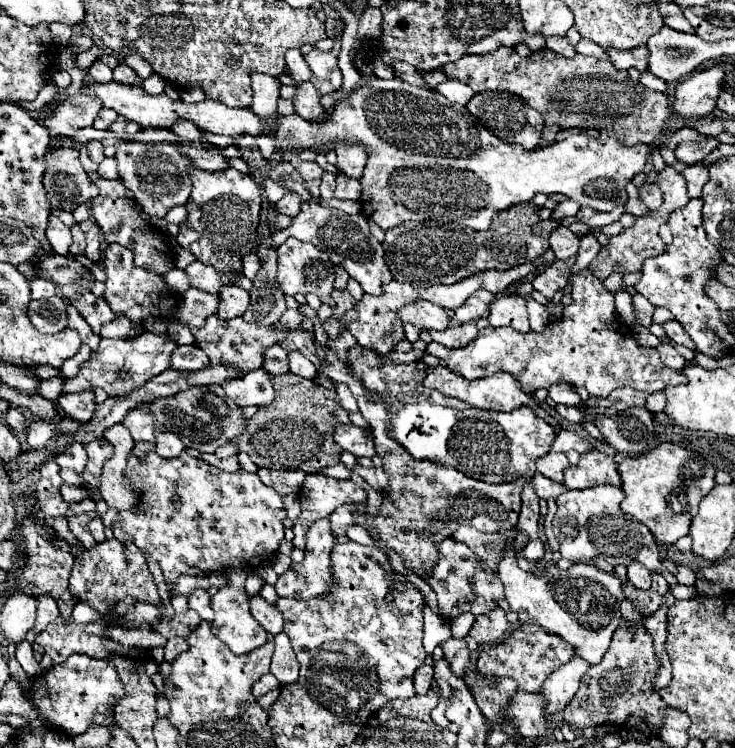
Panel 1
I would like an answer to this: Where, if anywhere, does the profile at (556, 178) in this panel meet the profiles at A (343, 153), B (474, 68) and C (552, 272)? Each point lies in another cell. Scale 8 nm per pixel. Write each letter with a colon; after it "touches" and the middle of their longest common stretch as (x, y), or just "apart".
A: touches (360, 144)
B: touches (622, 141)
C: apart

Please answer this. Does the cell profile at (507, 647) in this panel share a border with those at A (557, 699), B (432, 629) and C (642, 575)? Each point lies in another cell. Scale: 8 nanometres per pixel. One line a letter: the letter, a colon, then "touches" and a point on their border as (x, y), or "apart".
A: touches (555, 670)
B: apart
C: apart

